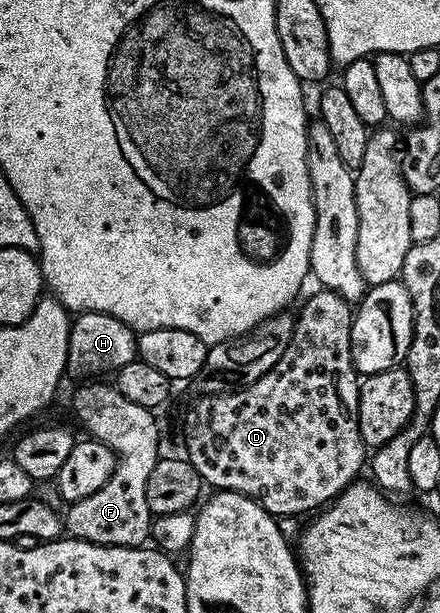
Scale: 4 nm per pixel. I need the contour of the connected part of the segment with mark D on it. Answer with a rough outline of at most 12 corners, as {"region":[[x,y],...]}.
{"region":[[317,292],[249,387],[185,415],[188,461],[274,517],[367,463],[354,308]]}

